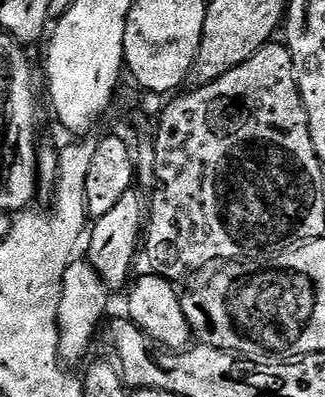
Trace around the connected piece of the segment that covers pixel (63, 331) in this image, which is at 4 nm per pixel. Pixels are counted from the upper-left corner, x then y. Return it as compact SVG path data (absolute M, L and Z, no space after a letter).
M70 259L65 278L61 283L61 297L59 298L59 348L61 359L66 365L74 366L89 352L97 331L106 323L105 315L109 312L109 296L111 289L105 285L103 278L95 270L95 266L88 259Z

